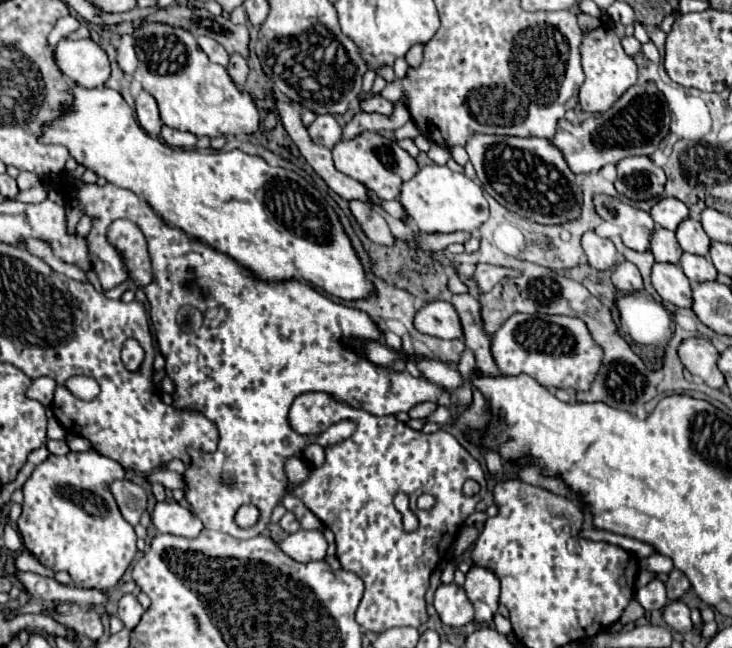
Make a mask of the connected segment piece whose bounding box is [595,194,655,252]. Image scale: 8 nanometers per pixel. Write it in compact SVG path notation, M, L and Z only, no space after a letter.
M605 194L595 198L595 208L603 220L623 228L625 246L637 252L647 252L651 248L651 234L655 230L655 222L647 212L635 210L629 204L623 204L617 198Z

